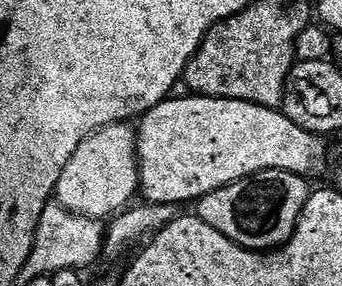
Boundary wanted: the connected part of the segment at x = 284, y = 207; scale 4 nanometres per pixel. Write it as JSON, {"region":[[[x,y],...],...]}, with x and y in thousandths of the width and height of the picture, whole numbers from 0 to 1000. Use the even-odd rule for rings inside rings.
{"region":[[[789,591],[743,605],[734,619],[705,626],[693,640],[670,640],[635,668],[611,668],[611,682],[582,692],[576,706],[576,752],[611,794],[646,808],[681,850],[693,850],[719,871],[751,871],[760,878],[789,878],[830,857],[857,822],[868,780],[886,748],[892,710],[909,692],[915,661],[901,622],[874,619],[863,605],[848,605],[830,591]]]}

